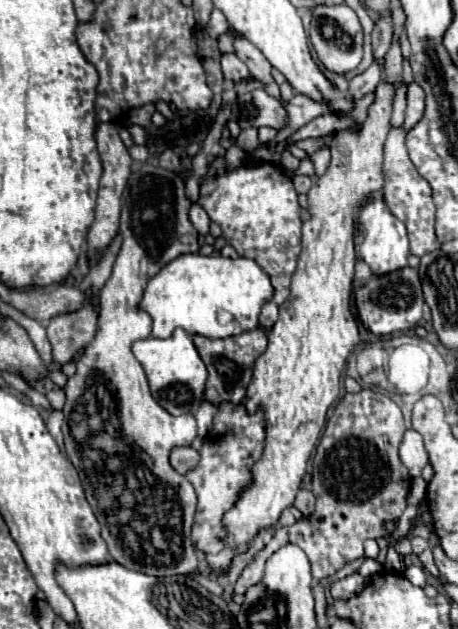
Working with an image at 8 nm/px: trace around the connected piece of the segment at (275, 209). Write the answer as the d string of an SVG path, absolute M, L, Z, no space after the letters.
M216 158L200 186L198 204L208 212L210 220L222 228L222 236L240 256L254 258L270 274L276 294L264 304L260 314L260 326L270 328L278 318L278 308L290 296L290 278L300 254L302 220L298 194L292 180L276 164L240 166L234 172L224 172L224 168L224 160Z

